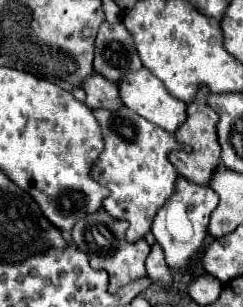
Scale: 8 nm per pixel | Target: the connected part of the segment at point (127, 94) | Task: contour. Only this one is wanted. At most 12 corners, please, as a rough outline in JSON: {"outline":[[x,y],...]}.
{"outline":[[147,68],[119,84],[123,104],[175,132],[185,122],[177,100]]}

